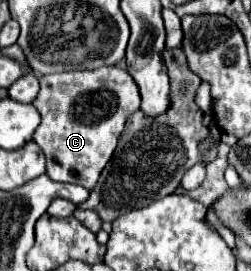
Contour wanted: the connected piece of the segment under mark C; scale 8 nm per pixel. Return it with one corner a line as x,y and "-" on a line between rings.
119,67
65,71
41,77
41,89
33,105
41,113
41,125
33,141
45,153
47,175
59,183
93,189
117,147
127,117
139,109
139,89
133,77

